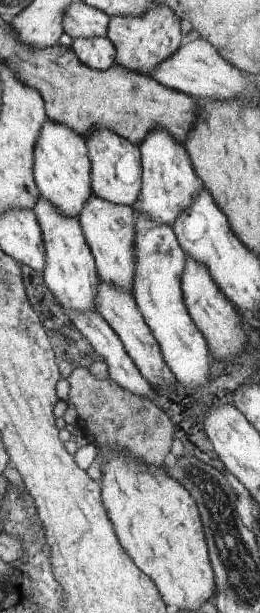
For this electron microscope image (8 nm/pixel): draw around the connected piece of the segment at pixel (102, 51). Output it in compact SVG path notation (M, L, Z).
M107 36L74 38L72 48L79 61L93 69L106 70L116 63L115 45Z

